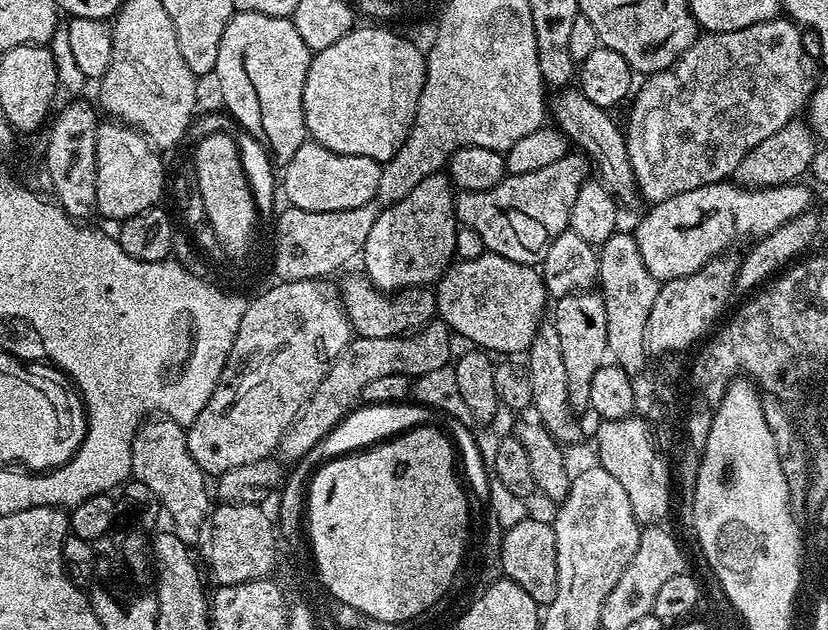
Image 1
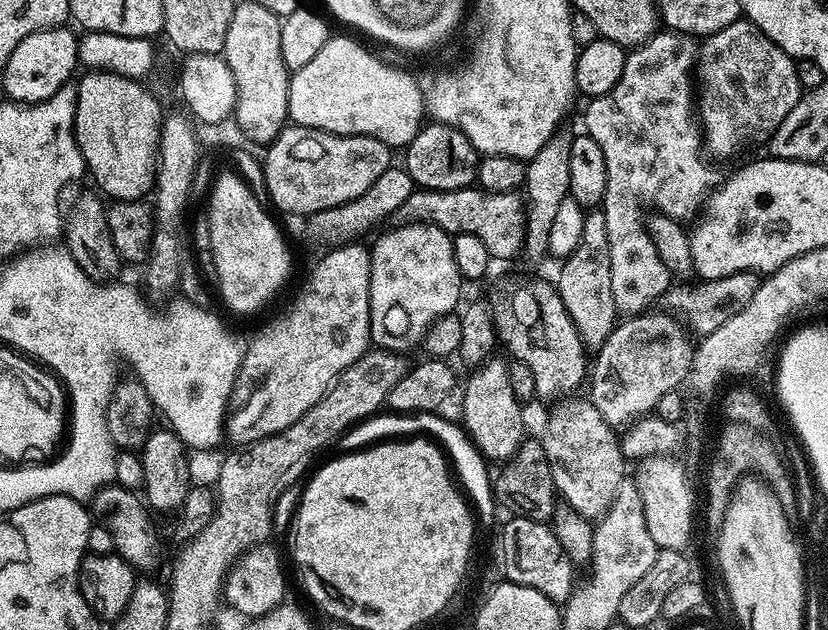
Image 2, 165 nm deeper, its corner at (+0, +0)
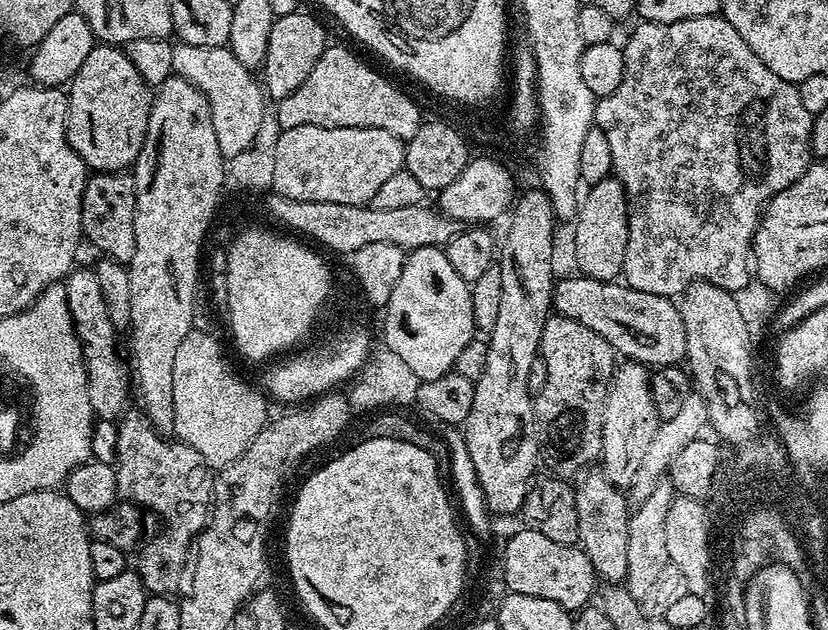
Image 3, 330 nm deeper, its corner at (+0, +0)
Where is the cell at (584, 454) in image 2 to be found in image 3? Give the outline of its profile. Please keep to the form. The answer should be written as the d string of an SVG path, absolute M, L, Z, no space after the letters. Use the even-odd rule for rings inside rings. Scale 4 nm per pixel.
M599 471L591 472L579 481L581 484L575 485L580 535L578 544L590 558L597 577L608 580L606 582L620 582L628 575L628 497Z

